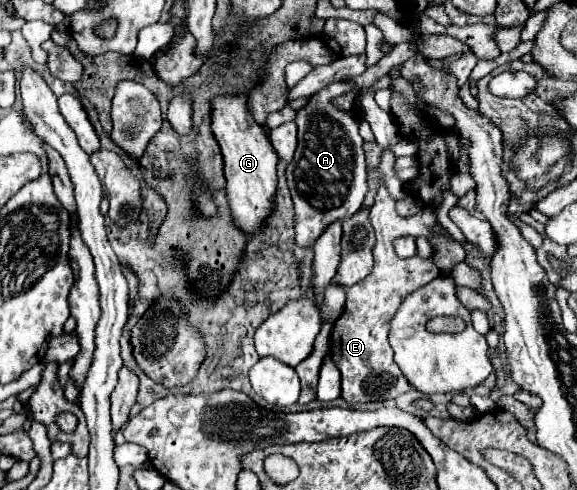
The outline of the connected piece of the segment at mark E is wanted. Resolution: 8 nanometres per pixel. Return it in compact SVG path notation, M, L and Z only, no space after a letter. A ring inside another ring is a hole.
M382 178L380 186L378 186L378 190L376 190L376 202L374 202L374 206L370 208L370 222L372 222L372 226L374 226L374 230L376 230L374 270L372 270L370 276L366 276L362 282L354 284L354 288L348 288L348 290L346 290L346 308L344 308L342 316L334 322L332 336L330 336L330 354L332 354L332 360L334 360L336 368L338 368L340 374L342 374L342 394L340 394L340 396L342 396L348 404L372 402L372 400L382 400L382 398L398 398L398 396L406 394L406 392L412 388L412 386L408 384L408 380L402 376L400 368L396 366L396 362L394 362L394 358L392 358L394 352L392 352L390 344L388 344L388 328L390 328L388 324L390 324L394 312L398 310L398 304L400 304L410 292L414 292L414 290L422 288L424 284L432 282L432 280L438 276L438 268L452 270L454 260L462 262L462 260L466 258L462 246L460 246L456 240L452 240L452 238L444 240L442 236L434 236L432 230L434 228L434 222L436 222L436 216L434 216L434 212L432 212L430 208L424 208L422 212L418 212L418 216L410 216L410 218L398 216L396 210L394 210L394 198L388 194L388 188L386 188L386 184L384 184L384 178ZM408 234L415 237L426 237L432 240L432 244L434 244L434 260L436 260L438 268L436 268L436 264L434 264L432 260L424 260L424 258L420 258L420 256L414 256L414 258L408 258L408 260L402 260L402 258L396 256L392 242L394 242L396 238L400 238L400 236L408 236Z

